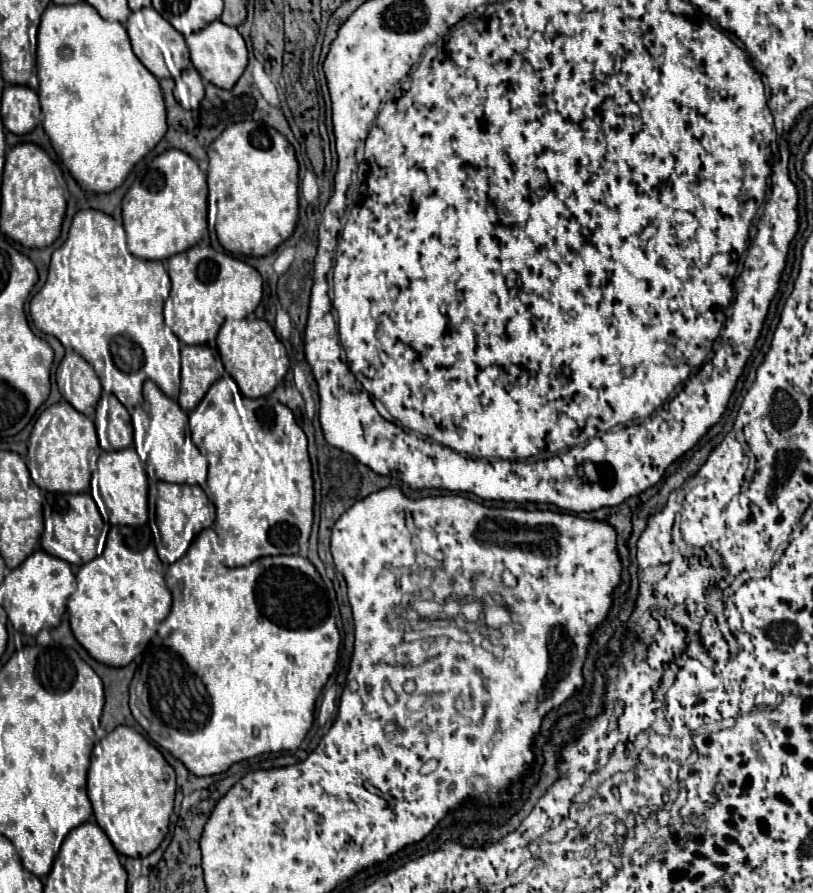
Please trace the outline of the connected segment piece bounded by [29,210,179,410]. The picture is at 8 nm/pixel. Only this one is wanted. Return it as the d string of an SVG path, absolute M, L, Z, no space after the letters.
M79 210L71 222L65 244L53 252L49 278L31 298L29 310L37 330L59 340L67 336L71 348L95 368L103 390L115 394L119 402L131 410L139 402L145 380L153 380L169 398L179 398L179 338L163 322L163 304L169 290L171 280L163 262L141 260L127 250L122 222L99 210Z

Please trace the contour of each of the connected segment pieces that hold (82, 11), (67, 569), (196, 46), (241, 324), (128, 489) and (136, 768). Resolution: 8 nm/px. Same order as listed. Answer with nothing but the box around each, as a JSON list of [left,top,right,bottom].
[[37,2,167,192],[3,550,75,636],[187,20,247,90],[216,318,289,398],[90,448,147,546],[87,726,175,858]]

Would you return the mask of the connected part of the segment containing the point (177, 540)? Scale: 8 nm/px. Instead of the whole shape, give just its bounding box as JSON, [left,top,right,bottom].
[157,482,215,558]

